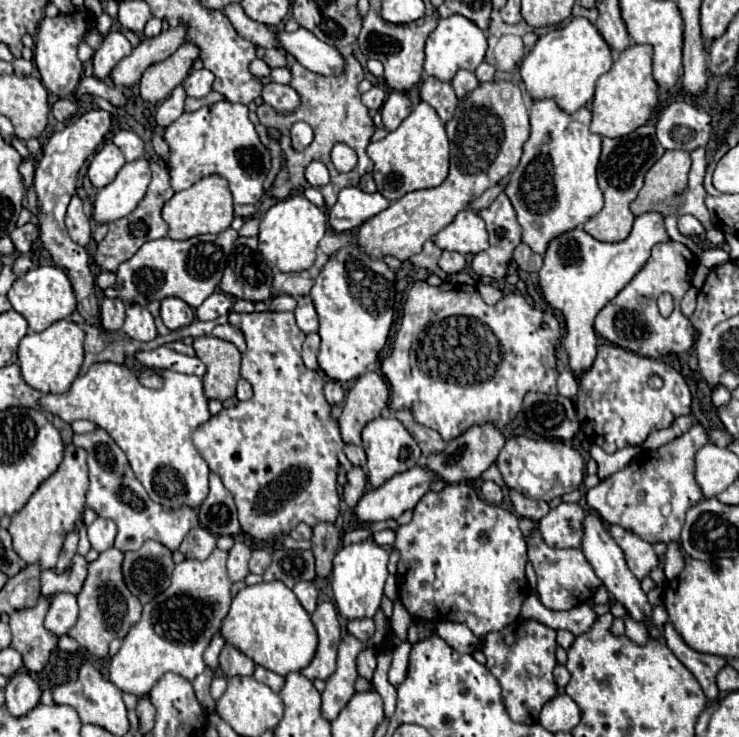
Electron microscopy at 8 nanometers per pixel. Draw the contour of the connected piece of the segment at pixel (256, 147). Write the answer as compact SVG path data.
M216 102L202 106L196 112L184 112L164 128L164 140L170 146L168 172L176 192L190 188L204 172L218 172L228 180L234 204L258 204L264 196L264 180L270 168L270 152L260 142L254 124L248 118L248 108L232 102Z

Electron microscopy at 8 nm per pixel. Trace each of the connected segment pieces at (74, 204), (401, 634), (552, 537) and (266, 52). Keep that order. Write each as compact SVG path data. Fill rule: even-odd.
M74 194L66 212L66 228L74 242L82 242L84 246L90 242L90 220L82 212L82 200Z
M396 598L396 600L394 600L394 614L392 614L390 624L392 624L394 634L396 634L402 642L406 642L408 628L410 628L410 624L412 624L412 616L410 616L410 614L408 614L408 610L402 606L400 598Z
M562 502L540 520L540 532L548 546L578 548L582 542L584 508L580 504Z
M256 48L256 56L260 60L264 60L270 68L286 66L286 56L280 50L276 50L276 48Z

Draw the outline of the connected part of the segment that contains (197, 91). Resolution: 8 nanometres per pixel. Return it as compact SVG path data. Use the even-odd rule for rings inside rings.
M202 68L202 70L192 70L182 84L184 84L188 96L204 98L212 90L212 82L214 82L214 74L210 74L208 70Z

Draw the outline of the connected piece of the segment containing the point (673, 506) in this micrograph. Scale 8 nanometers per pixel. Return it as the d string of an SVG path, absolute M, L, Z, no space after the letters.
M692 424L688 432L668 442L656 452L642 452L632 462L586 494L588 508L594 510L606 524L616 524L632 530L650 544L678 542L686 512L704 500L704 494L694 480L694 454L708 444L708 430L702 424Z

